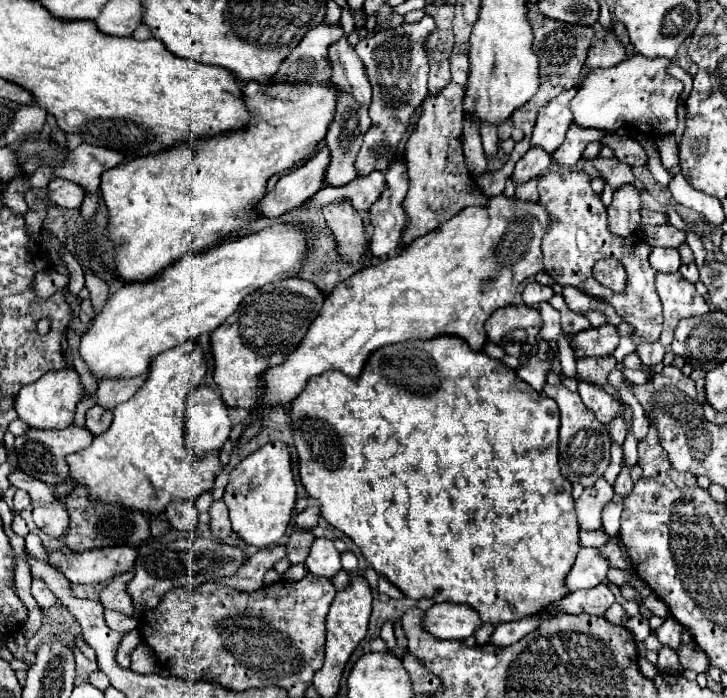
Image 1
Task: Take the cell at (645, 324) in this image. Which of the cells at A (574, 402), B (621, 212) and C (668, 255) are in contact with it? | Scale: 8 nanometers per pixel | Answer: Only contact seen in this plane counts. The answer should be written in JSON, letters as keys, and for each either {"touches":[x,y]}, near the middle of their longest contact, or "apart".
{"A":"apart","B":{"touches":[610,227]},"C":{"touches":[649,261]}}

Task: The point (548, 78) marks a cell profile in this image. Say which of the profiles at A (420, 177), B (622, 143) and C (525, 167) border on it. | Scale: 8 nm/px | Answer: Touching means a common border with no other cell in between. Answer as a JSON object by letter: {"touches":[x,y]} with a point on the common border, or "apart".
{"A":{"touches":[480,190]},"B":"apart","C":{"touches":[518,159]}}

